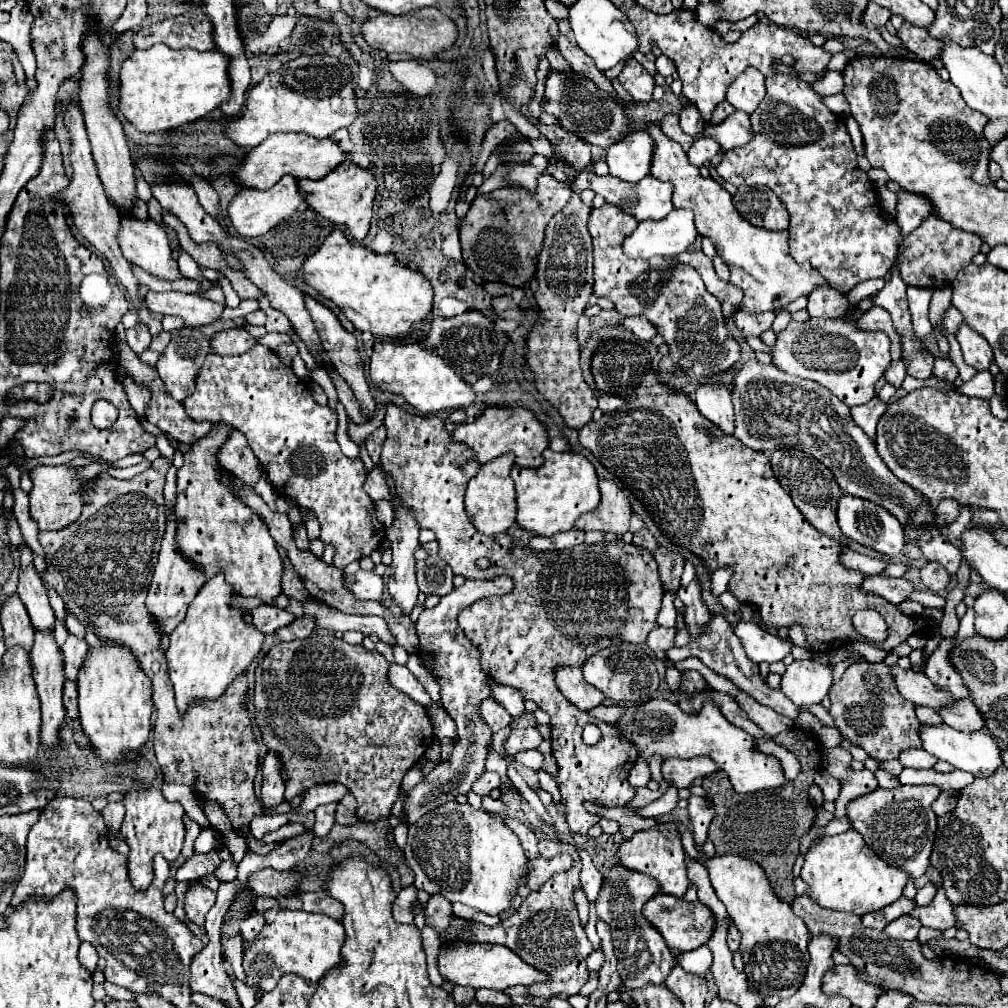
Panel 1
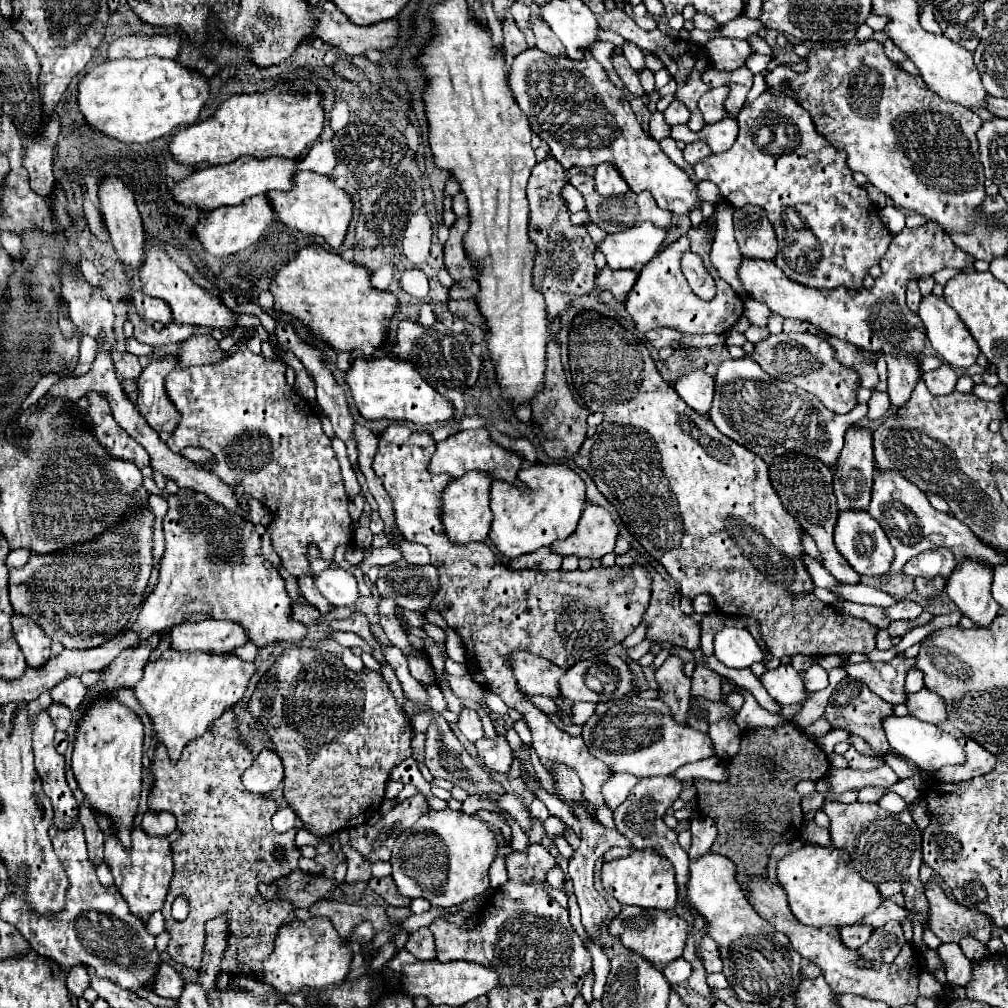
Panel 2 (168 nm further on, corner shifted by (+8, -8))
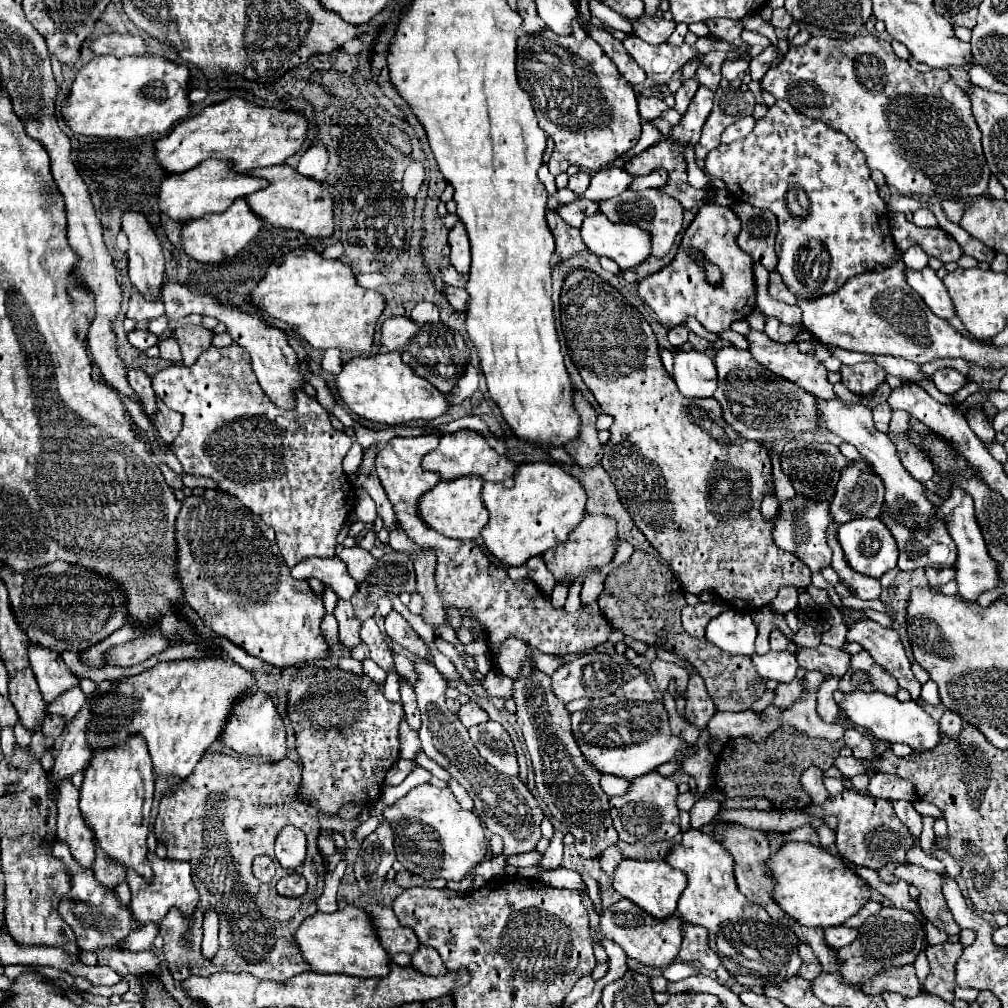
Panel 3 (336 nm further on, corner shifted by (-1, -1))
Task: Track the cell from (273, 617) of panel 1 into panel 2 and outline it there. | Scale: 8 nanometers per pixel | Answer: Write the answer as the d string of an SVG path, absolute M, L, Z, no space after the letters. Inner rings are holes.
M205 620L199 624L179 624L171 630L171 646L177 650L233 650L249 642L249 636L237 622Z

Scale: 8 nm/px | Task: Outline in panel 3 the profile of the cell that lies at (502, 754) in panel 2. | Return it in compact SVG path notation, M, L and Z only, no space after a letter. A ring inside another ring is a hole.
M486 721L478 727L470 727L468 733L480 757L488 765L492 765L496 771L504 775L518 775L518 759L512 739L500 723Z

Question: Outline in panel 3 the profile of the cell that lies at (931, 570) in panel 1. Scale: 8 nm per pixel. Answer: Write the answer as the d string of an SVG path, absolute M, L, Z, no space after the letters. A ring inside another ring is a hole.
M930 567L930 569L926 569L926 577L928 577L930 585L940 587L940 585L944 585L944 583L948 583L948 581L954 579L954 569L952 567L944 567L944 569Z

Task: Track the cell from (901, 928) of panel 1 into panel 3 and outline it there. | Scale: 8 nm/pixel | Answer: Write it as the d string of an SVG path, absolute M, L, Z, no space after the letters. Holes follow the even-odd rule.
M882 907L876 915L866 919L866 923L858 929L858 937L850 945L838 949L842 981L850 987L862 987L878 973L914 963L922 951L924 935L924 923L914 913L898 907Z

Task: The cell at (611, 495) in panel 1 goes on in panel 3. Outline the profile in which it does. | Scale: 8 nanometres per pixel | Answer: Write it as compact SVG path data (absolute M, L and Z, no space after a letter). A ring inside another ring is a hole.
M586 515L580 525L568 535L566 543L560 543L558 547L546 551L546 555L542 555L548 571L554 575L556 583L574 583L576 577L594 571L594 569L602 569L604 565L608 565L614 557L614 543L616 543L616 523L614 519L606 517L606 515Z

